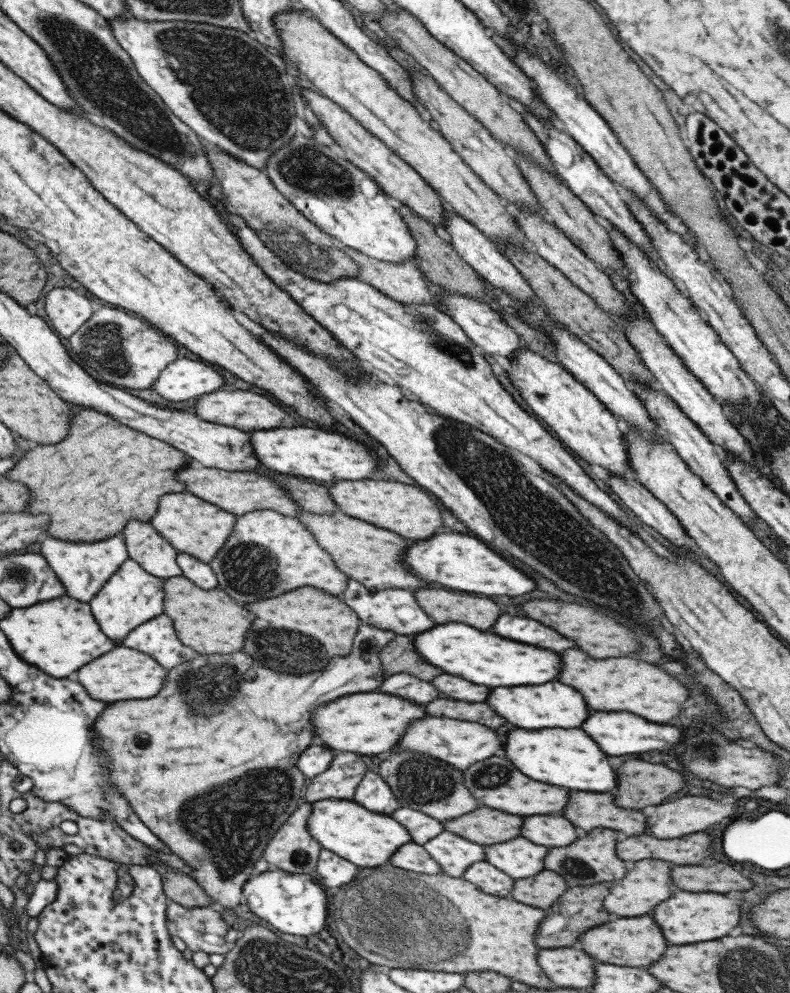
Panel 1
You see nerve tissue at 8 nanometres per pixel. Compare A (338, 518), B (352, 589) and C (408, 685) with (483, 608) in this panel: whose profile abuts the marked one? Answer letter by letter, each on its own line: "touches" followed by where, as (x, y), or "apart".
A: touches (420, 588)
B: touches (422, 608)
C: apart

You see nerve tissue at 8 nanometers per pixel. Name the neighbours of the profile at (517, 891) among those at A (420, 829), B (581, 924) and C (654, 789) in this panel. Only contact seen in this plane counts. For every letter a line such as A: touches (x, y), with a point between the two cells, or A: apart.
A: apart
B: touches (556, 899)
C: apart

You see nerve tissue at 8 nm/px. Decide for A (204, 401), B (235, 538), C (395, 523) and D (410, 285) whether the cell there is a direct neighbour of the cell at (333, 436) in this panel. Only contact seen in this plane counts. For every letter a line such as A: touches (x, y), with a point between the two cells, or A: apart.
A: touches (264, 429)
B: apart
C: touches (348, 479)
D: apart

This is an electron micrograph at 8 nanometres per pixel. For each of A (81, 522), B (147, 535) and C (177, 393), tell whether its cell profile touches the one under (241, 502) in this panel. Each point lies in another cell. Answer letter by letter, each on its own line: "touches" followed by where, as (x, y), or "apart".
A: touches (177, 479)
B: apart
C: apart

